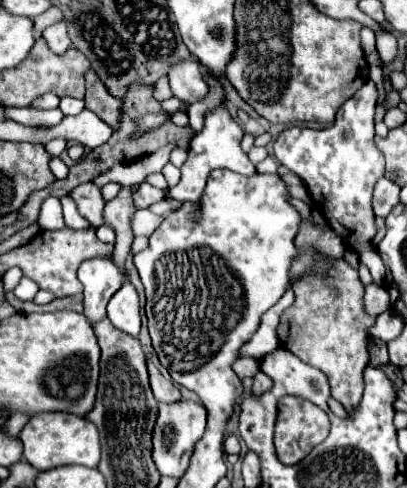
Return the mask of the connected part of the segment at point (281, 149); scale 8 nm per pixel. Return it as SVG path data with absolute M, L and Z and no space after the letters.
M369 79L337 113L331 127L315 131L307 127L291 127L275 139L275 157L287 169L297 173L309 187L315 205L323 211L323 217L331 229L359 253L377 285L383 283L385 267L379 253L373 249L371 239L375 235L375 215L371 209L371 195L377 179L385 173L385 157L376 147L373 137L373 117L377 103L377 87Z

